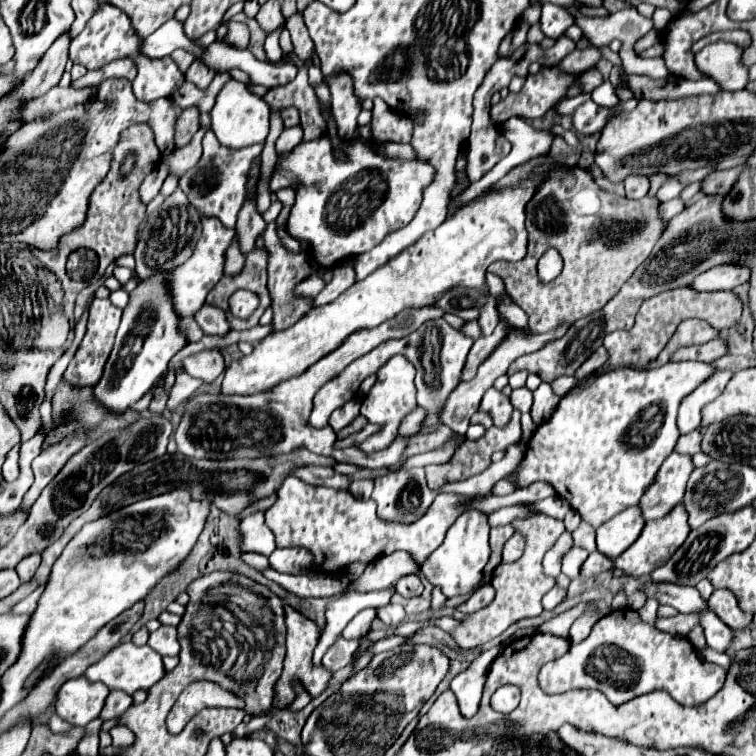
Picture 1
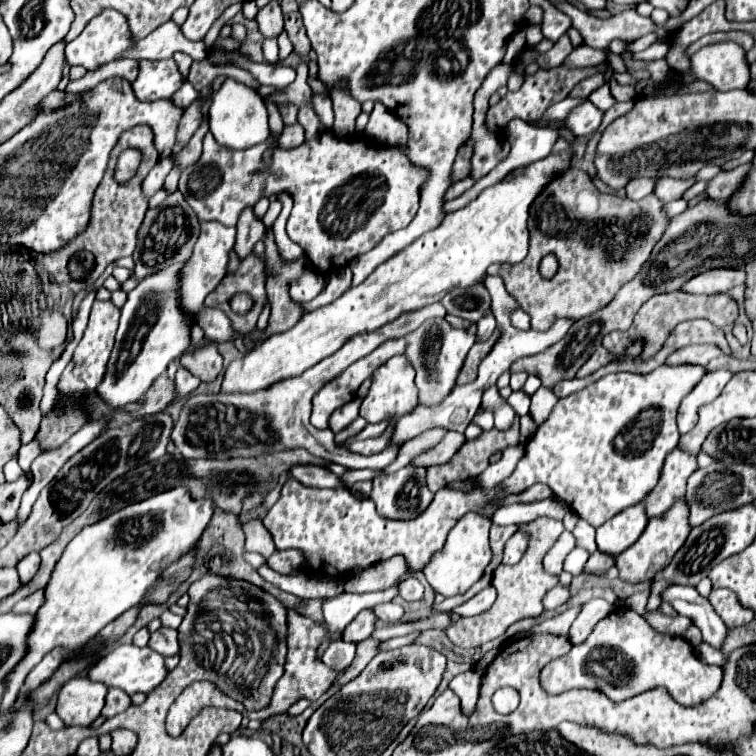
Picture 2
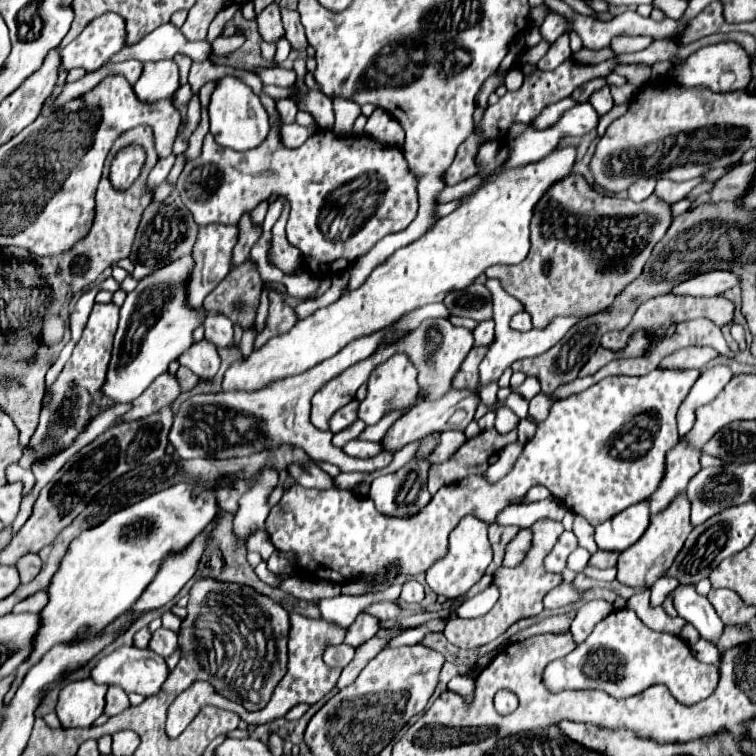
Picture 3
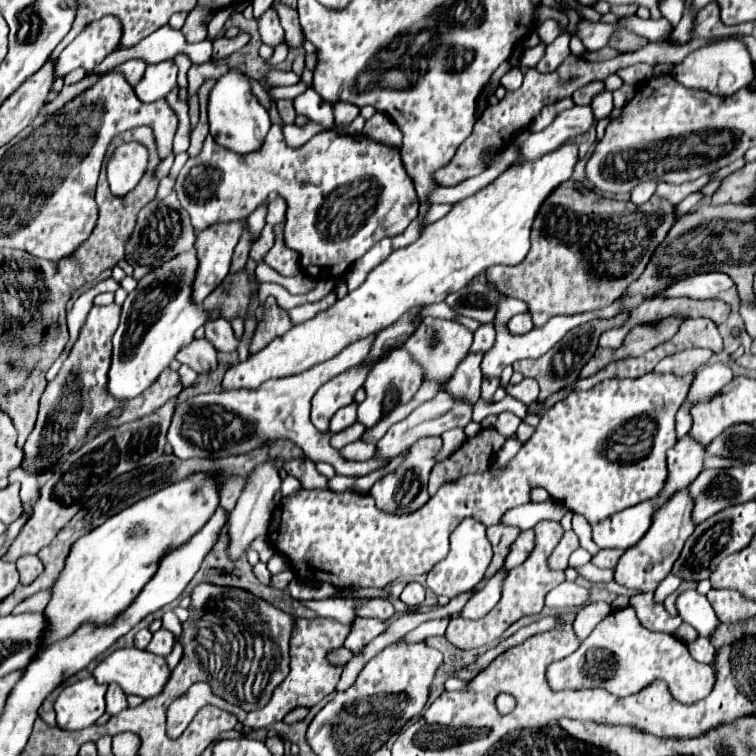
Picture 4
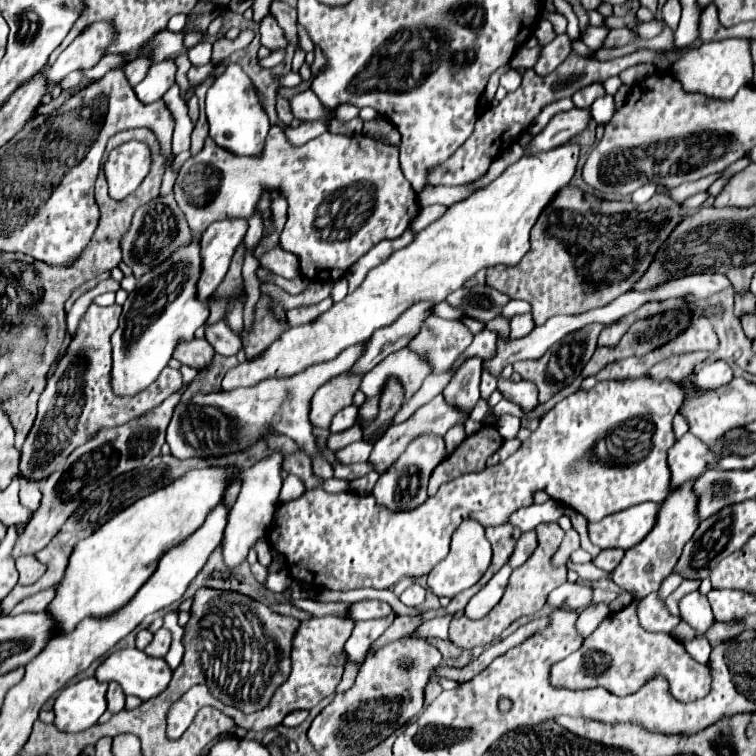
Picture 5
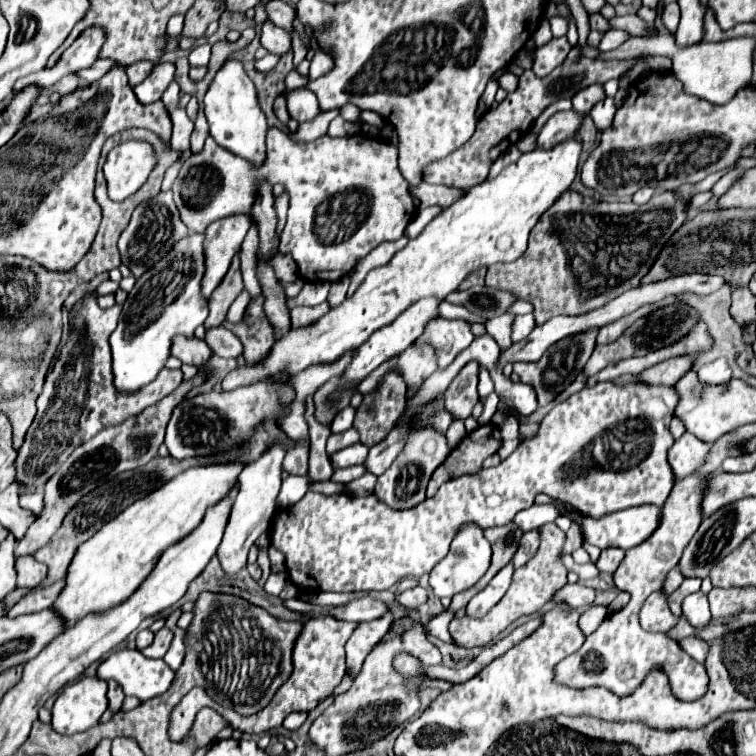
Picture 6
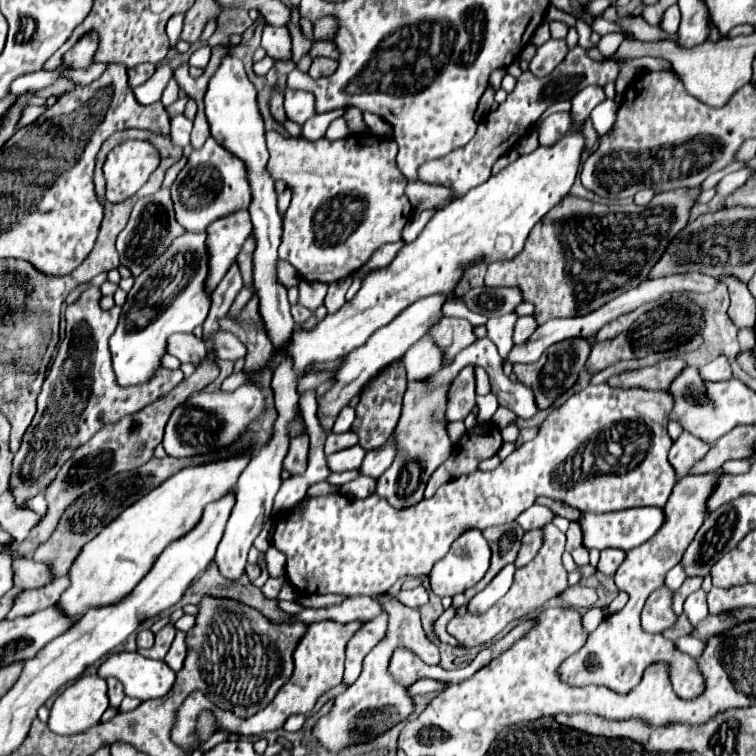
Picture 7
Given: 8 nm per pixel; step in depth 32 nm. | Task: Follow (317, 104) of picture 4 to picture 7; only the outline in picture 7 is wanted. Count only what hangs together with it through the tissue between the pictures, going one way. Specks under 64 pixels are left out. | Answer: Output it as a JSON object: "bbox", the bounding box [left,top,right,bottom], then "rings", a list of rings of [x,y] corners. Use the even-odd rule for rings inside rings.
{"bbox":[284,88,316,124],"rings":[[[286,88],[286,92],[284,92],[284,108],[286,108],[288,120],[294,120],[298,124],[304,124],[316,114],[314,96],[304,90]]]}

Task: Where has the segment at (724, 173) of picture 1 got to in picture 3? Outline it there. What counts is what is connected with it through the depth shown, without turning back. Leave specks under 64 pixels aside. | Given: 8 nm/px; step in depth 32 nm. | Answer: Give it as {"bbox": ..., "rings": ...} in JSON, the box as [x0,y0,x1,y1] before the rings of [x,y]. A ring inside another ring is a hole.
{"bbox":[710,162,754,202],"rings":[[[754,162],[750,164],[740,164],[732,168],[728,174],[718,178],[710,190],[710,200],[712,202],[722,202],[722,200],[738,200],[742,192],[746,192],[746,184],[750,184],[750,176],[754,172]]]}

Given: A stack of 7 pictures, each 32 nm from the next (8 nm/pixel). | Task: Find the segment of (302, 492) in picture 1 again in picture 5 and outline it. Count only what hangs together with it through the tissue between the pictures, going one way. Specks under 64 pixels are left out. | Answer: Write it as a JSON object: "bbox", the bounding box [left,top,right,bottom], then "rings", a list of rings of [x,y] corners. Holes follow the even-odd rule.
{"bbox":[270,376,686,590],"rings":[[[642,376],[636,380],[604,380],[592,390],[578,390],[558,402],[540,420],[540,426],[532,436],[522,442],[520,450],[498,466],[490,466],[484,472],[466,474],[440,486],[436,496],[414,512],[390,512],[376,506],[374,496],[358,496],[354,492],[328,494],[322,488],[306,490],[300,498],[284,502],[276,508],[274,524],[270,530],[270,544],[278,550],[290,568],[290,574],[300,584],[320,586],[330,590],[354,590],[354,588],[392,588],[402,576],[424,576],[440,560],[446,558],[450,536],[466,518],[474,518],[482,526],[504,524],[510,512],[532,502],[536,490],[546,490],[550,498],[562,502],[574,512],[582,514],[590,522],[598,522],[614,512],[626,510],[642,502],[662,502],[668,496],[670,470],[666,464],[666,452],[676,442],[672,430],[672,418],[682,406],[686,390],[682,382],[656,380]],[[622,424],[622,458],[612,458],[612,436],[618,434]],[[606,442],[606,454],[598,452]]]}

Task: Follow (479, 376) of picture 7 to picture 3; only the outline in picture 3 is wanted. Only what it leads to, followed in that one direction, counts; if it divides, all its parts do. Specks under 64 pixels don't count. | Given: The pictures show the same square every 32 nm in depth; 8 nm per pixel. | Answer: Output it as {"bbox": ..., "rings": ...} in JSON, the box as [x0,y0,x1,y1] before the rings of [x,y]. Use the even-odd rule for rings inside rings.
{"bbox":[482,382,500,406],"rings":[[[494,382],[494,384],[486,384],[486,388],[482,388],[482,402],[486,404],[486,406],[498,406],[500,404],[500,400],[498,400],[498,396],[496,396],[496,392],[498,392],[498,384]]]}

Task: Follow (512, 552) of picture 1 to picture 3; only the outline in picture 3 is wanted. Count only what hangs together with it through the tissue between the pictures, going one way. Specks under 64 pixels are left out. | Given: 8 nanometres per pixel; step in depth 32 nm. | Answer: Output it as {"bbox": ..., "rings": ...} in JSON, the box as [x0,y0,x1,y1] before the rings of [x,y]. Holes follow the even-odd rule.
{"bbox":[504,530,532,566],"rings":[[[520,530],[514,540],[510,540],[510,544],[506,546],[506,556],[504,556],[504,566],[516,566],[522,562],[524,554],[528,552],[530,548],[530,540],[532,540],[532,534],[530,530]]]}

